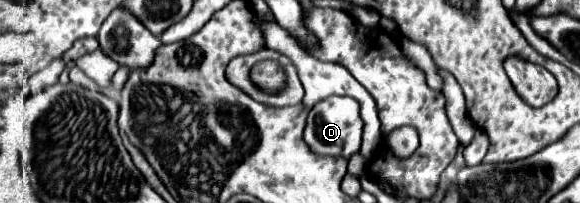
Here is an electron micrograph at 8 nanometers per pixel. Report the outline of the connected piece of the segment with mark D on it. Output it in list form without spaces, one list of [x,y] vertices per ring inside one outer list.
[[[329,96],[317,102],[309,112],[303,139],[317,154],[345,156],[345,158],[357,154],[361,148],[361,136],[363,136],[363,120],[361,120],[359,108],[361,108],[359,102],[349,96]]]

